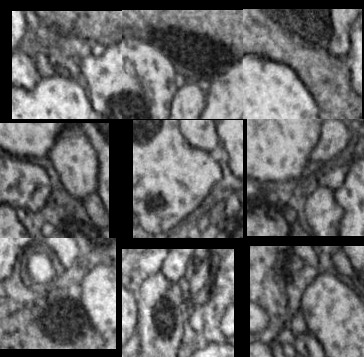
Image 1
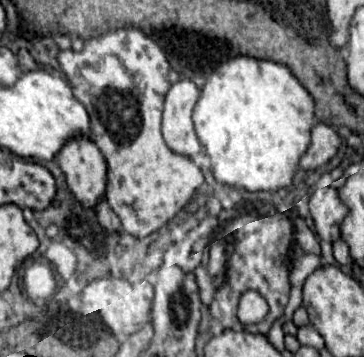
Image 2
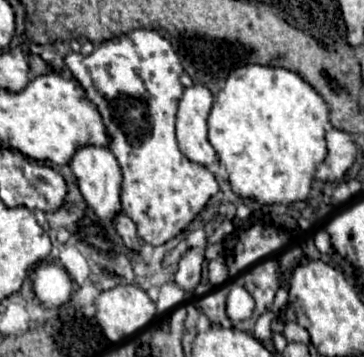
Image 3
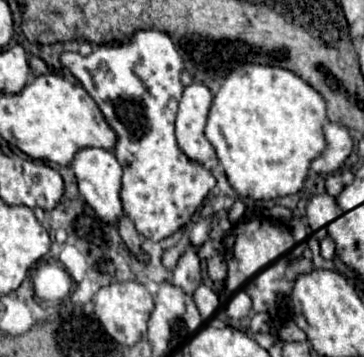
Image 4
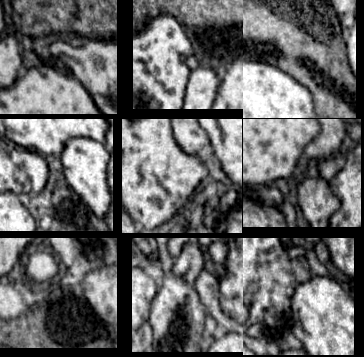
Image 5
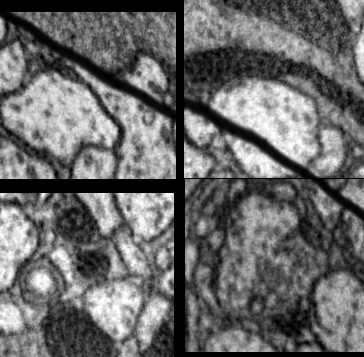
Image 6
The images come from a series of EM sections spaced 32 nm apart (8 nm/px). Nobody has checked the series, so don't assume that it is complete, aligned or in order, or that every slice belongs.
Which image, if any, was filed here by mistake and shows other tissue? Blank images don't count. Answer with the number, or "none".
none

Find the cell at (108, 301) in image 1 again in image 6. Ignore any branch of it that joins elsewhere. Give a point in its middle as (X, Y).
(114, 305)

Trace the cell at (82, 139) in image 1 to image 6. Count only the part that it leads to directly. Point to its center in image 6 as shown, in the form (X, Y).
(93, 171)

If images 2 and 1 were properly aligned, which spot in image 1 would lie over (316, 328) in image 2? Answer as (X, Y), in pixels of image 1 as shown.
(315, 339)

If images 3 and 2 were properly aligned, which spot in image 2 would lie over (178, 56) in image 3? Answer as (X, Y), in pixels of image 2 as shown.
(166, 53)

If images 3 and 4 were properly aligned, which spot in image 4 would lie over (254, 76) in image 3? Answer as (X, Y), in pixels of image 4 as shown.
(253, 72)

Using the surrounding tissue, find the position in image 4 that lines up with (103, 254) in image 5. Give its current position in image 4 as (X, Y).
(113, 270)

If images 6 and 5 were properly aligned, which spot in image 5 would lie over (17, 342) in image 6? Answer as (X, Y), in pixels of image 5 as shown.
(18, 326)

